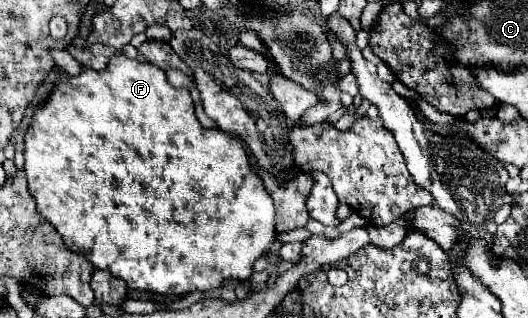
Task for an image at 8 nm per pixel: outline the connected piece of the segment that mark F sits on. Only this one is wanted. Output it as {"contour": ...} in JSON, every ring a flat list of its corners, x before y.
{"contour":[[122,53,110,57,106,69,96,71,82,67,80,75,64,75,48,97,36,107,32,123,24,135,24,171,28,175,28,191,36,201,36,209,42,219,46,219,64,239,64,245,90,259,96,269,106,269,114,277,124,279,128,287,140,291,152,291,156,295,188,295,192,291,210,291,222,285,226,277,248,279,252,275,254,261,270,249,276,239,274,231,274,203,264,191,258,175,252,173,248,165,248,153,244,145,234,137,218,129,204,129,196,117,194,101,186,87,178,89,168,83,162,69,130,59]]}

